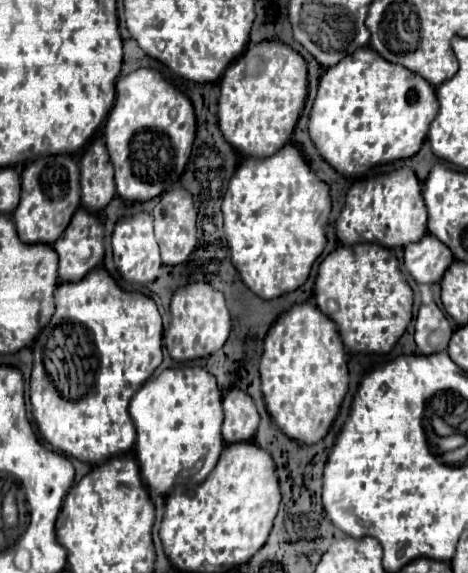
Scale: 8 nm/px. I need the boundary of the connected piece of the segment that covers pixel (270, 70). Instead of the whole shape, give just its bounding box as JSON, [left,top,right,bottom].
[218,42,308,158]

